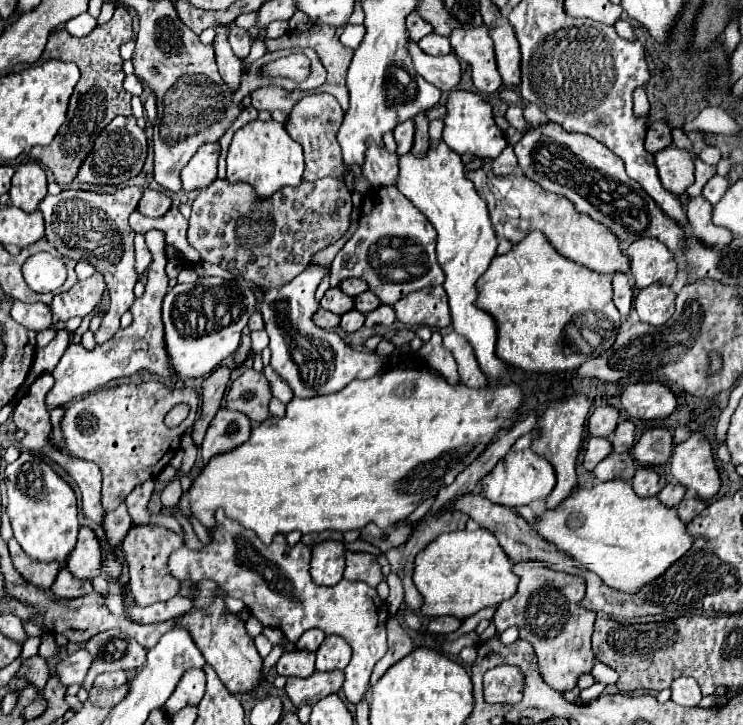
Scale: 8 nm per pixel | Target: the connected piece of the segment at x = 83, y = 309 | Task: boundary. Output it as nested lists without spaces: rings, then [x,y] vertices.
[[[95,273],[93,277],[89,277],[85,281],[77,281],[69,291],[55,295],[55,299],[51,303],[51,311],[61,321],[67,321],[75,315],[85,317],[99,305],[103,291],[105,291],[103,275]]]

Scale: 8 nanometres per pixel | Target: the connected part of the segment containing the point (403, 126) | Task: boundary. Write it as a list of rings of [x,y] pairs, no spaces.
[[[407,119],[405,123],[399,123],[393,133],[395,133],[395,141],[397,141],[397,155],[409,153],[409,149],[413,147],[413,135],[415,135],[413,119]]]

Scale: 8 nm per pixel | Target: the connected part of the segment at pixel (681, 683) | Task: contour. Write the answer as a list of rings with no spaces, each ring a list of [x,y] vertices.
[[[679,677],[671,685],[671,701],[685,707],[695,707],[703,699],[697,683],[691,677]]]

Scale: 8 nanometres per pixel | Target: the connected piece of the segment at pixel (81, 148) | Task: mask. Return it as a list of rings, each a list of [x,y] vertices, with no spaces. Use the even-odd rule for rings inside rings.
[[[121,5],[115,9],[115,15],[111,17],[109,23],[97,25],[87,37],[77,39],[69,35],[65,29],[57,29],[49,35],[47,47],[39,57],[39,61],[47,61],[47,59],[73,61],[81,71],[81,79],[69,103],[67,121],[59,129],[57,137],[47,147],[35,147],[31,151],[31,157],[37,163],[43,163],[45,167],[51,169],[59,185],[69,185],[75,179],[83,159],[93,147],[93,141],[111,119],[115,119],[117,115],[125,115],[125,117],[131,115],[131,93],[123,89],[125,73],[123,73],[123,59],[119,55],[119,47],[131,41],[131,37],[133,37],[131,15]]]

